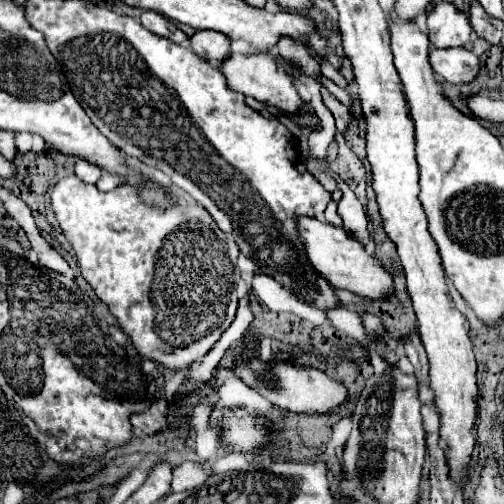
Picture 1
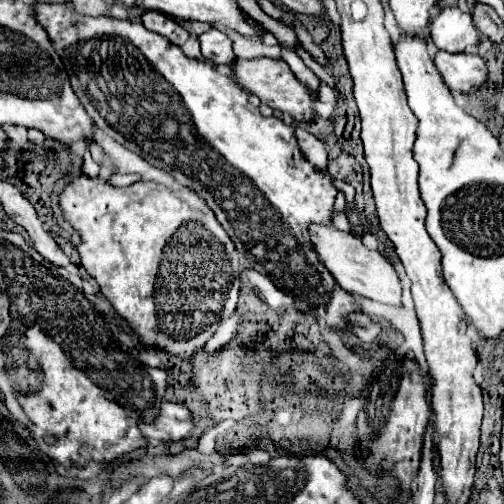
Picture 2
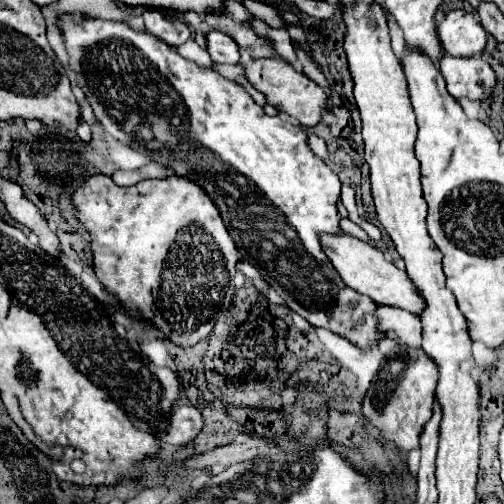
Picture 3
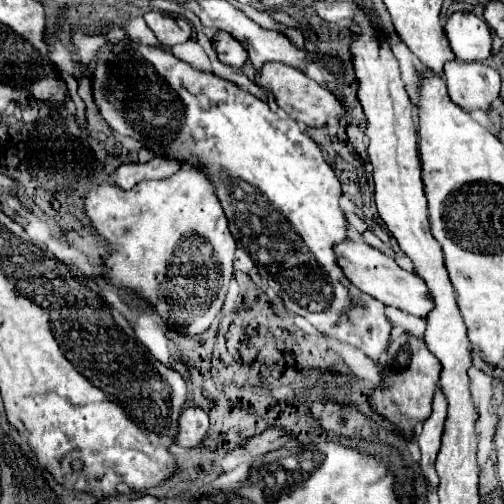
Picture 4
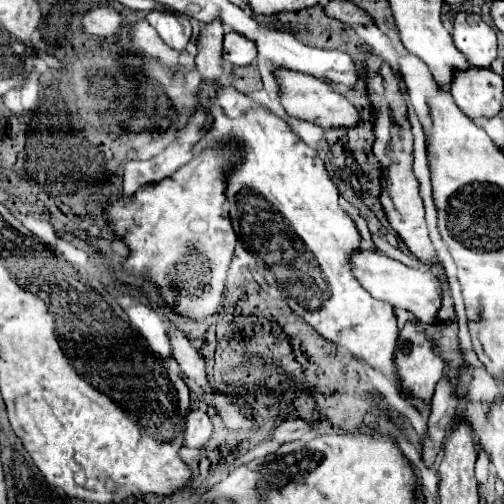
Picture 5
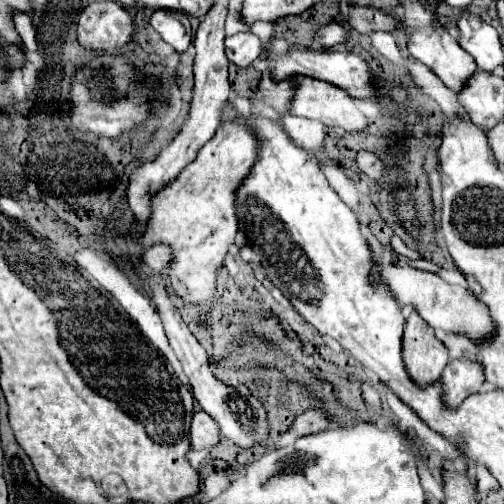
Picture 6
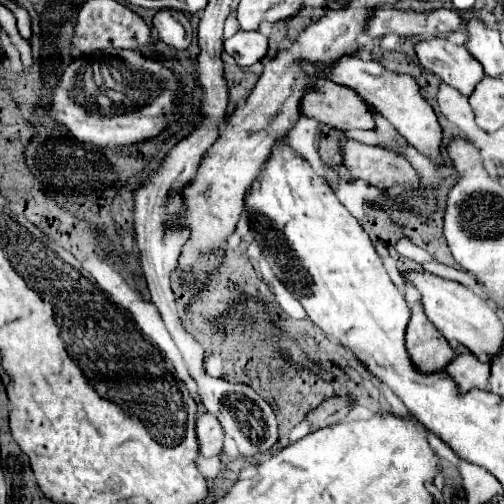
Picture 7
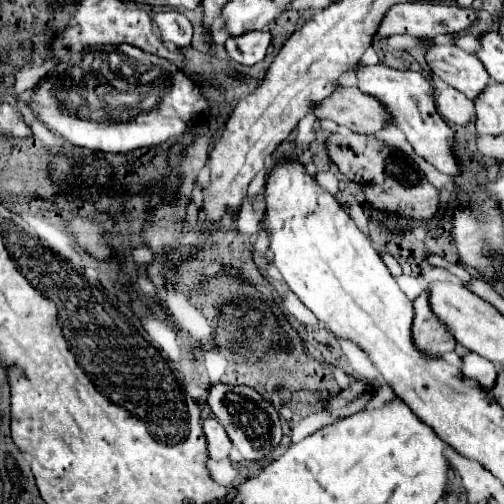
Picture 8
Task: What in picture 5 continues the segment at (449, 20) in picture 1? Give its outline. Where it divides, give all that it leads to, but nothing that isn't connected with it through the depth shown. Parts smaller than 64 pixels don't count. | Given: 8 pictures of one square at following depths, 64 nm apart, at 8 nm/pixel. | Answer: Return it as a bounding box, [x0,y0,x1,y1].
[454,12,498,68]

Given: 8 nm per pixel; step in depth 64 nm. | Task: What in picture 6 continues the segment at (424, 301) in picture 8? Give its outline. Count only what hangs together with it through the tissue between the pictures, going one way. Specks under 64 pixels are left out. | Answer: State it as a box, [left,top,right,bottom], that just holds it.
[402,312,448,388]

